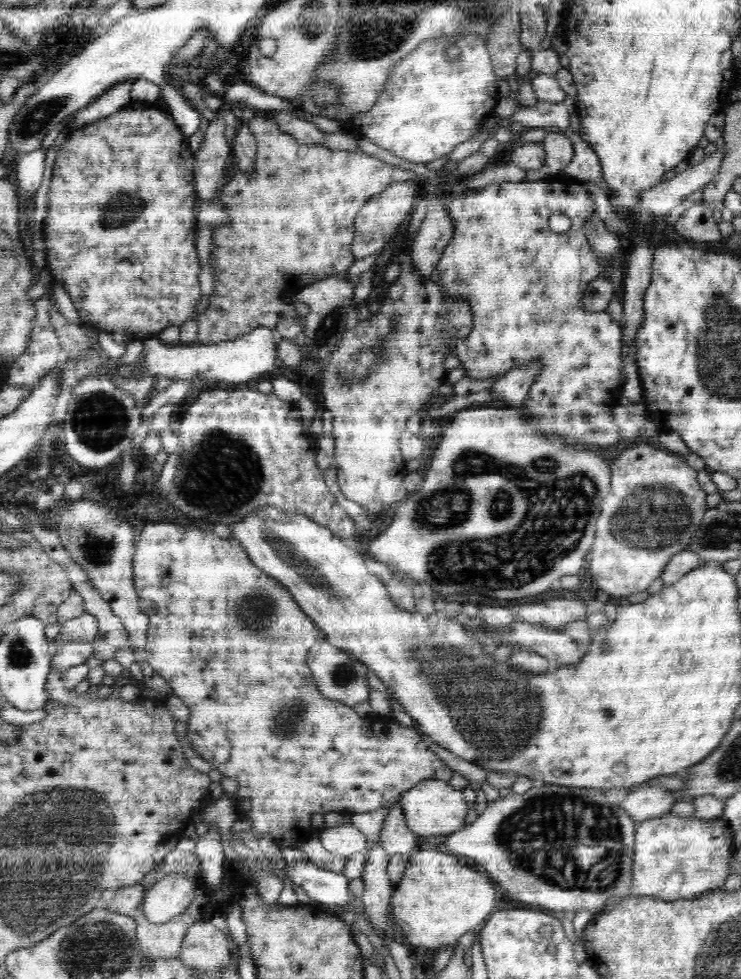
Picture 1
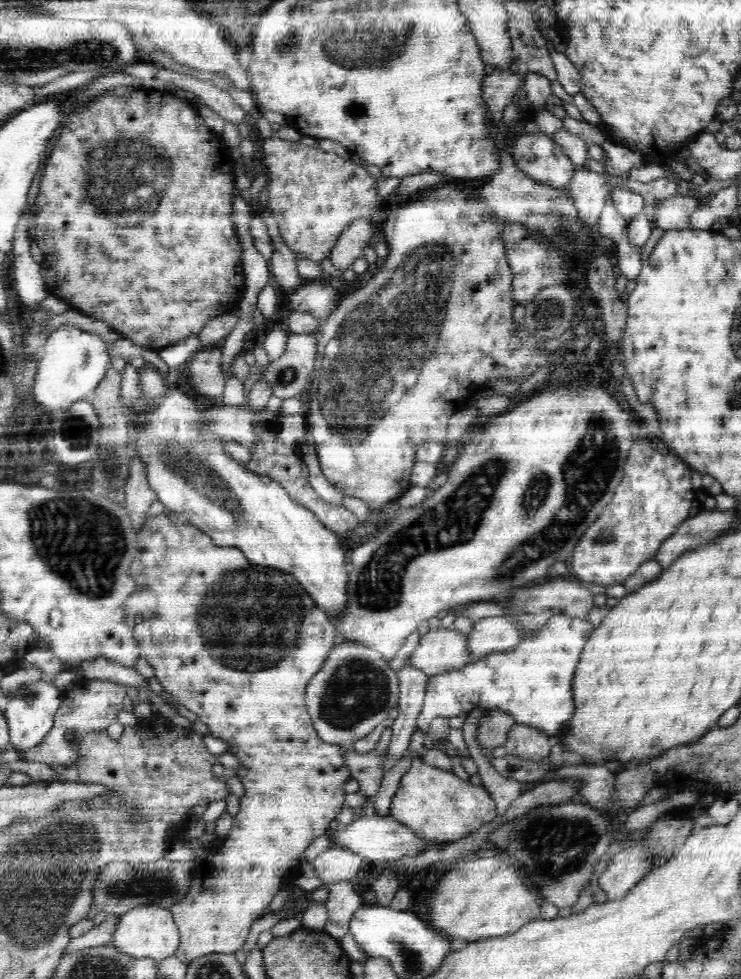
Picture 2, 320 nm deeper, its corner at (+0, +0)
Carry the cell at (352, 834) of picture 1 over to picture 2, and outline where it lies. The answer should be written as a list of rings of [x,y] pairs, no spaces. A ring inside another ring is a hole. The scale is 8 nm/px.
[[[330,846],[320,852],[312,863],[322,882],[330,884],[330,882],[351,880],[365,862],[366,859],[359,854],[344,850],[339,846]]]

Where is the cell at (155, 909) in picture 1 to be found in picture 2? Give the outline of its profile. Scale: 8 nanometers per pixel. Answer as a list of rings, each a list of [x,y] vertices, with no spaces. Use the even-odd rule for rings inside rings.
[[[142,906],[142,908],[132,908],[130,912],[123,914],[116,925],[116,930],[112,933],[111,944],[116,947],[116,951],[124,952],[130,959],[150,958],[156,963],[174,955],[179,948],[180,938],[177,924],[171,910],[160,908],[159,906]]]

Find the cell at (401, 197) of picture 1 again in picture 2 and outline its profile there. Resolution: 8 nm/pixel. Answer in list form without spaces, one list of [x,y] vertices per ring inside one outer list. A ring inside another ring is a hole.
[[[371,217],[353,220],[330,251],[329,259],[335,268],[344,271],[352,267],[354,260],[363,256],[363,246],[371,244],[370,238],[374,236],[375,230]]]

